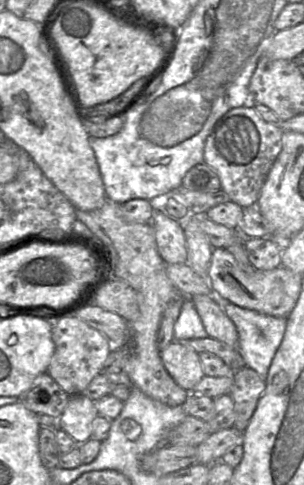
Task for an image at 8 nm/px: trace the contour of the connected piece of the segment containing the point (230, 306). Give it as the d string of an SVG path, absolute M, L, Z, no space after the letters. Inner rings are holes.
M225 299L218 300L226 315L236 326L238 350L244 359L245 366L255 370L265 380L274 355L282 342L286 328L286 318L243 308Z

